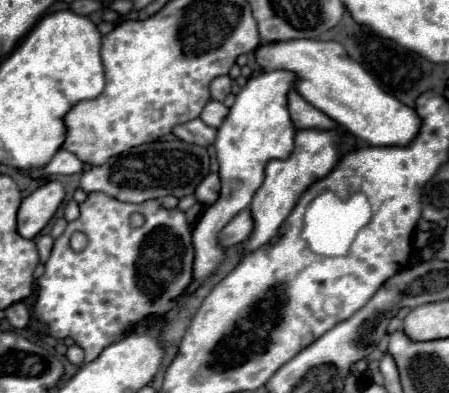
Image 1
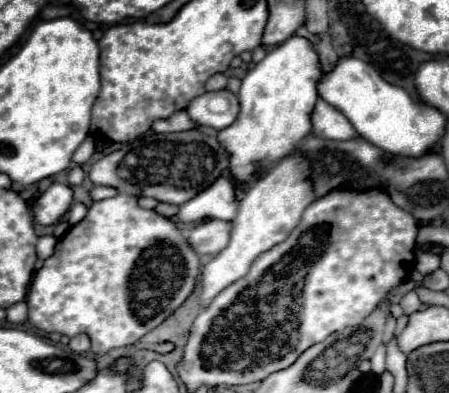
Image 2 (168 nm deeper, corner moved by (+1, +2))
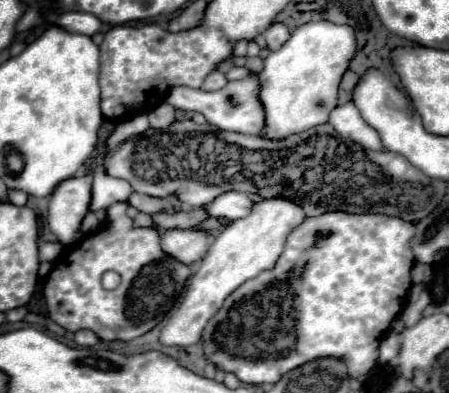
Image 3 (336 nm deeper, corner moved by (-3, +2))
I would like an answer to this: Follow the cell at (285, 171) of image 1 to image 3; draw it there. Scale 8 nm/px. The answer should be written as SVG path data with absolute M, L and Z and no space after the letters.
M265 198L253 204L247 218L227 224L201 260L199 270L189 278L181 304L175 308L167 326L161 330L161 344L191 346L199 342L207 320L221 308L223 300L249 278L255 278L259 272L275 266L279 254L283 252L287 234L299 226L303 218L303 208L295 206L295 202L287 202L287 198Z

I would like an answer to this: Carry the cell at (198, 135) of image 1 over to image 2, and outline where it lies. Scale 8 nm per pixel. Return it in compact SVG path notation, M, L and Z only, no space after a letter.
M179 110L167 118L155 120L151 130L155 132L183 132L183 130L191 130L193 128L193 120L187 116L185 110Z

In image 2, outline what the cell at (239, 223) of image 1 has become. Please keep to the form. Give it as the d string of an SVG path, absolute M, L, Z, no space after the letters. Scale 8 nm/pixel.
M207 220L189 230L187 242L199 256L217 254L219 250L223 250L223 246L227 246L229 228L231 228L229 222Z

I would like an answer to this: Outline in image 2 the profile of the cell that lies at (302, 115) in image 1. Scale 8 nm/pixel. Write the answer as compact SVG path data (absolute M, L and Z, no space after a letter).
M319 100L315 104L311 120L313 120L313 134L319 134L321 138L331 138L331 140L359 138L357 130L347 120L347 116L335 106L327 104L325 100Z

